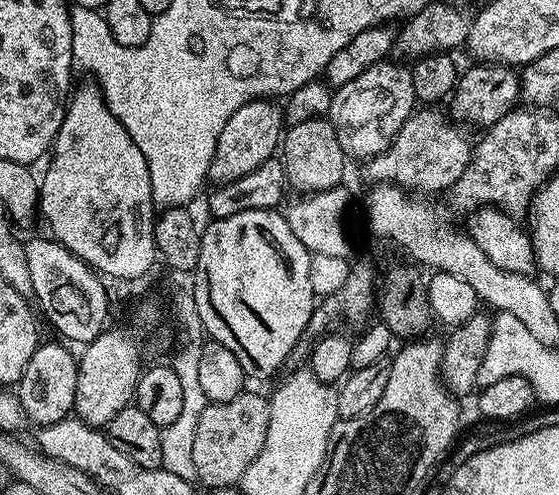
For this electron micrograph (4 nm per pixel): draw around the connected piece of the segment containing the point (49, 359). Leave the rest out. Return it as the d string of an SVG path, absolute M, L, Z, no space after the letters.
M44 340L35 348L33 359L29 359L29 367L25 367L21 379L17 382L17 396L23 408L24 418L30 424L32 421L35 427L63 421L66 417L72 416L75 408L79 362L76 354L71 354L66 349L66 344L55 341Z

